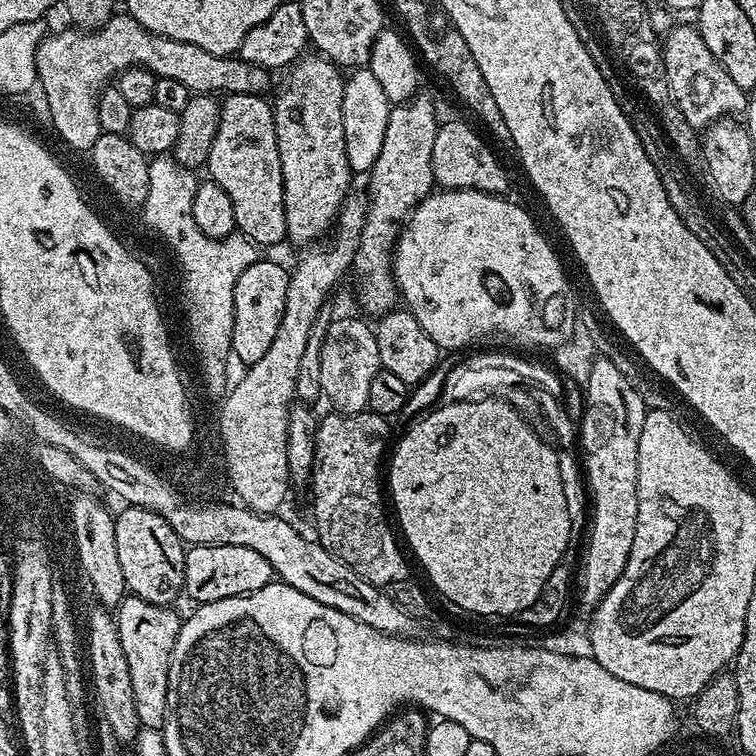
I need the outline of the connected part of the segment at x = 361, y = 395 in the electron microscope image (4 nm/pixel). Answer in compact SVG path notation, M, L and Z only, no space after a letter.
M344 316L341 320L333 319L328 325L320 351L323 399L328 399L332 403L331 411L340 412L343 416L358 414L367 409L370 382L374 379L374 374L382 370L378 358L376 333L373 325L367 319L364 320L359 320L356 316Z

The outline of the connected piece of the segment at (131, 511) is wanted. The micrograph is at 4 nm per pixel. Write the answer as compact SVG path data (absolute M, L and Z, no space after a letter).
M138 507L121 508L116 516L114 543L118 545L125 589L146 602L175 605L175 600L184 592L185 543L159 514Z

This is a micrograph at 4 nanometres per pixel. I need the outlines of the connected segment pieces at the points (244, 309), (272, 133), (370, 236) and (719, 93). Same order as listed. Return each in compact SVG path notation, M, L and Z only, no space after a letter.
M257 258L234 286L234 330L232 331L231 355L247 366L258 362L270 350L274 343L274 334L278 334L278 326L282 322L282 314L286 310L286 286L290 272L276 260Z
M228 94L223 97L218 134L214 134L214 146L210 146L206 165L206 172L211 180L218 186L222 186L226 194L230 194L230 206L234 206L234 218L239 235L257 246L285 243L288 235L282 162L278 154L278 138L276 137L276 114L273 105L269 101L267 104L264 99L263 95L252 96L250 94Z
M417 94L411 100L392 107L390 118L386 122L386 138L382 142L382 151L378 153L378 162L374 162L371 172L366 176L368 213L351 271L356 272L356 280L360 283L360 304L372 318L397 307L398 289L396 277L392 275L392 253L396 240L400 237L402 225L411 216L412 209L434 191L430 154L434 150L438 119L436 120L436 108L432 105L431 98L424 95Z
M695 23L680 24L662 40L664 65L670 82L673 101L686 114L686 122L698 130L703 130L715 120L735 117L743 113L748 106L745 89L734 83L734 78L722 70L718 58L710 54L706 42L702 42L702 34Z

